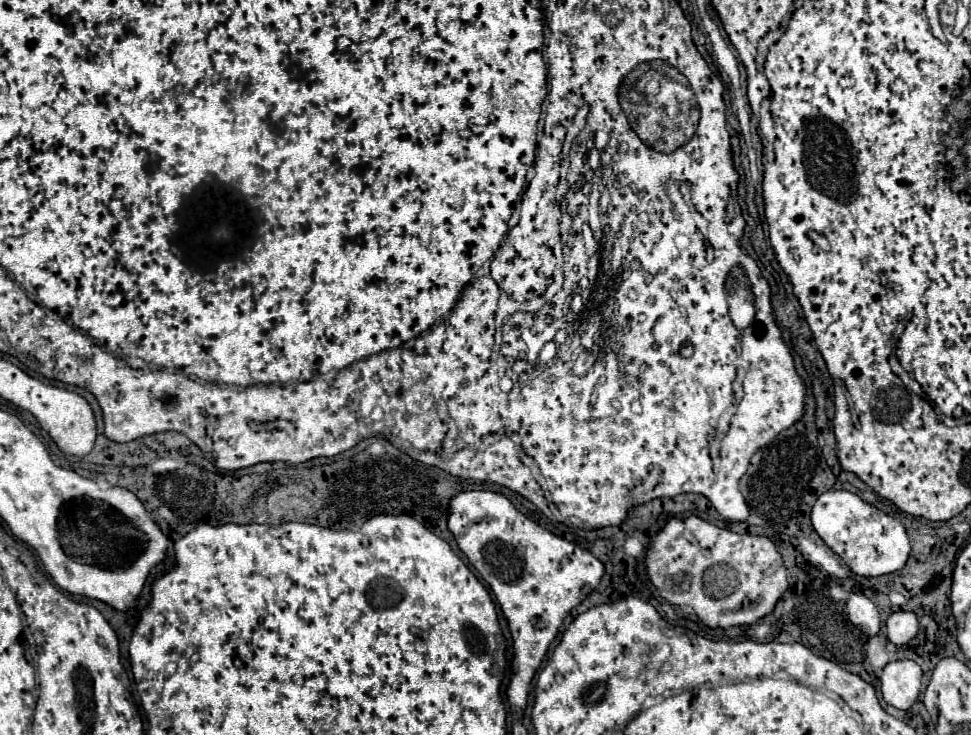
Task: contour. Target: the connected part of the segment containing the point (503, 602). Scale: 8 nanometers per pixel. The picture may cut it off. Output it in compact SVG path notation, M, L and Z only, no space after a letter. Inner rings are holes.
M460 491L448 503L448 531L454 535L458 549L466 555L470 565L480 573L480 577L490 585L500 609L508 621L508 629L512 635L512 673L506 689L506 697L510 707L516 711L514 715L522 715L528 703L528 689L532 677L536 675L552 639L558 633L564 617L574 609L590 591L594 591L604 575L604 565L586 549L552 535L538 523L524 517L504 495L492 491Z

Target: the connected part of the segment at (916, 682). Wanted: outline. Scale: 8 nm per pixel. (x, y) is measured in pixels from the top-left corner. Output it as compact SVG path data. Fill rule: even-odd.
M892 661L880 675L880 691L888 705L910 709L922 687L922 669L914 661Z

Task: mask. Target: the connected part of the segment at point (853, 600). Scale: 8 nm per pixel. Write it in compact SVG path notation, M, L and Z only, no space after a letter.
M850 595L846 601L846 613L848 613L848 619L866 635L876 635L880 631L878 609L868 597Z

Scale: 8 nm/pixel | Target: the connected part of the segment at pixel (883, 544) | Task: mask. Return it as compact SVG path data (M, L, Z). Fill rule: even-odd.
M850 491L822 493L810 513L814 531L822 541L850 567L852 573L862 577L878 577L900 571L910 555L910 539L904 525L880 509L864 503Z

